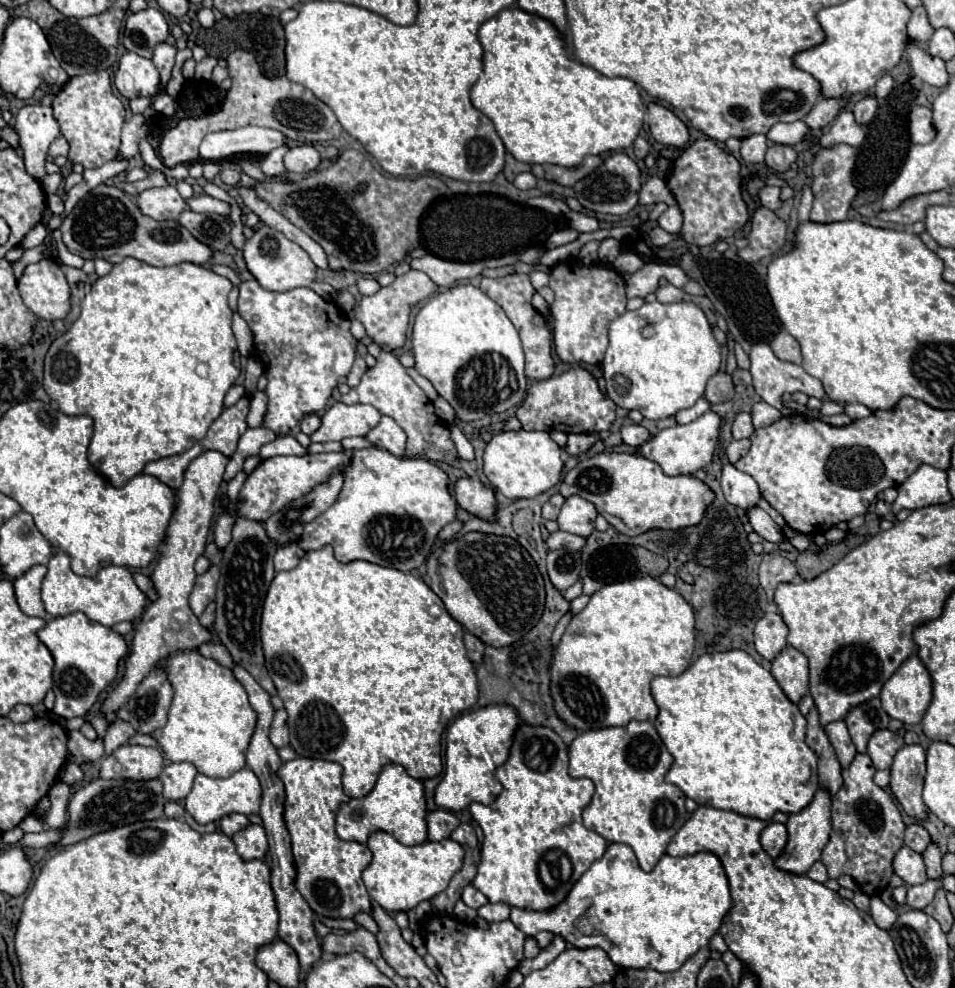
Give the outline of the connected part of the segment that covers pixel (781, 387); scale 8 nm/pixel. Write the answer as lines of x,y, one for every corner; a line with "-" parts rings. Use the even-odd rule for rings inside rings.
755,343
749,351
749,361
751,361
751,367
749,367
749,373
753,377
753,389
755,393
767,401
769,405
777,407
779,411
787,411
783,405
781,405
781,395
783,393
795,393
795,391
801,391
809,397
817,397
817,399
823,399
825,391
823,391
823,385
821,381
817,381
815,377
811,377
809,373
805,373
805,369
801,365
795,365
795,363
787,363
787,361
781,361
775,357
775,353
771,351
771,347
767,343

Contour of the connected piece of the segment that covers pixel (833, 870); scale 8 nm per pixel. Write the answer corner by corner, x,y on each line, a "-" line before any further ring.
857,755
849,769
843,771
845,785
837,791
831,801
831,839
823,849
821,863
827,867
831,879
849,875
855,879
859,889
873,897
879,895
893,875
893,857
903,845
905,823
899,809
895,807
889,793
873,783
875,767
867,755

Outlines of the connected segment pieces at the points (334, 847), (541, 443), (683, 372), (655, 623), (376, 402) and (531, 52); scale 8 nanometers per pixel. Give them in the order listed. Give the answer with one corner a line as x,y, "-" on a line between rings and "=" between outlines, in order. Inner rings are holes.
297,757
285,761
277,769
277,775
285,785
283,821
291,835
291,851
297,867
297,891
303,895
309,907
323,917
351,919
359,911
369,913
371,899
361,881
361,873
371,863
373,855
367,845
343,841
335,833
339,805
349,801
341,787
343,767
333,761
=
501,431
485,447
483,473
491,487
509,499
529,499
551,489
561,479
563,459
559,445
549,437
547,431
=
653,301
643,303
637,311
627,311
611,323
609,347
605,351
601,369
607,381
607,395
615,405
627,411
637,409
647,419
663,419
695,405
695,401
705,393
709,377
713,377
721,369
721,361
721,347
711,333
707,317
695,303
681,301
663,305
659,301
=
637,577
621,583
603,585
591,595
587,607
577,613
567,625
561,641
553,649
549,665
553,707
561,721
577,731
627,725
629,721
657,719
657,705
651,697
651,679
657,675
681,675
693,657
695,649
695,617
691,605
659,579
=
389,351
379,353
377,365
367,369
367,373
361,377
361,383
353,387
347,395
341,395
341,401
347,405
369,403
375,409
379,409
381,415
389,415
391,419
395,419
397,425
407,433
407,449
405,449
407,457
425,457
431,459
433,463
453,463
459,459
451,433
447,425
435,415
433,403
421,391
421,387
407,375
399,359
=
509,7
485,21
477,37
483,47
483,73
471,89
471,103
493,121
517,161
577,167
585,155
633,145
645,115
637,85
631,79
605,77
571,59
553,23

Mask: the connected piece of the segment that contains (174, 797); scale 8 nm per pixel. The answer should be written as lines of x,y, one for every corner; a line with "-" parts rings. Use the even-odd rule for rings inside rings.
169,763
161,773
163,797
169,801
183,801
193,787
197,769
193,763

